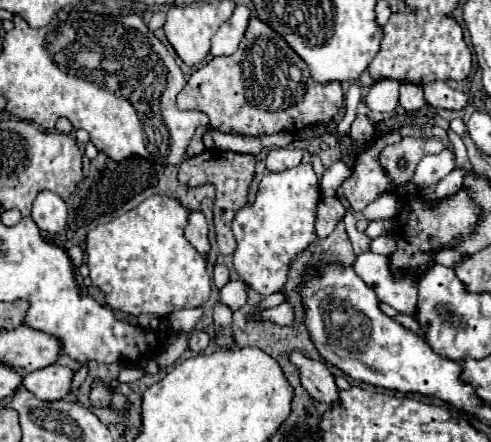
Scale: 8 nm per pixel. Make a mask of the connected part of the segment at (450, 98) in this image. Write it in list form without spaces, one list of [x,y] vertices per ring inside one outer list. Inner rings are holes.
[[[430,82],[424,86],[424,96],[430,106],[440,106],[446,110],[464,110],[472,100],[464,90],[454,90],[446,82]]]

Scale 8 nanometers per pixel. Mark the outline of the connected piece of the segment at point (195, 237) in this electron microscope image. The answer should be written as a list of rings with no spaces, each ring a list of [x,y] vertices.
[[[190,212],[188,226],[186,226],[186,238],[188,242],[200,252],[208,254],[210,252],[210,242],[208,242],[208,224],[202,212]]]

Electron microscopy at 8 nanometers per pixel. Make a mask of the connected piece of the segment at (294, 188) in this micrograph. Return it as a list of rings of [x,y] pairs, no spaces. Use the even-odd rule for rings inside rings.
[[[298,164],[282,172],[268,172],[258,184],[254,204],[244,206],[236,214],[236,218],[232,220],[232,232],[238,242],[234,250],[234,268],[240,274],[240,278],[248,286],[252,286],[256,292],[274,294],[284,286],[288,264],[298,256],[298,252],[302,252],[314,240],[314,212],[316,212],[318,200],[320,200],[320,188],[318,188],[318,178],[312,166]]]

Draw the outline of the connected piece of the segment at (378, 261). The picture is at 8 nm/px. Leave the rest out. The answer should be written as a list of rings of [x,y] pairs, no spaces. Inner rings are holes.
[[[364,252],[354,262],[356,274],[372,286],[378,300],[390,304],[402,314],[412,314],[416,310],[416,278],[394,278],[390,272],[390,258],[374,252]]]

